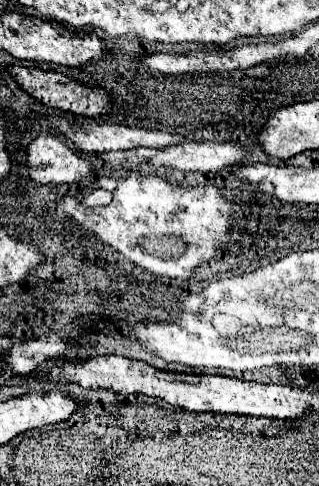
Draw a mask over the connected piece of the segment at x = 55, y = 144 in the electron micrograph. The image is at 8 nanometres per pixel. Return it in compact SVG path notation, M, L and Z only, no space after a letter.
M40 135L30 141L26 151L26 165L32 167L30 179L36 185L74 183L94 173L92 157L78 157L56 135Z

